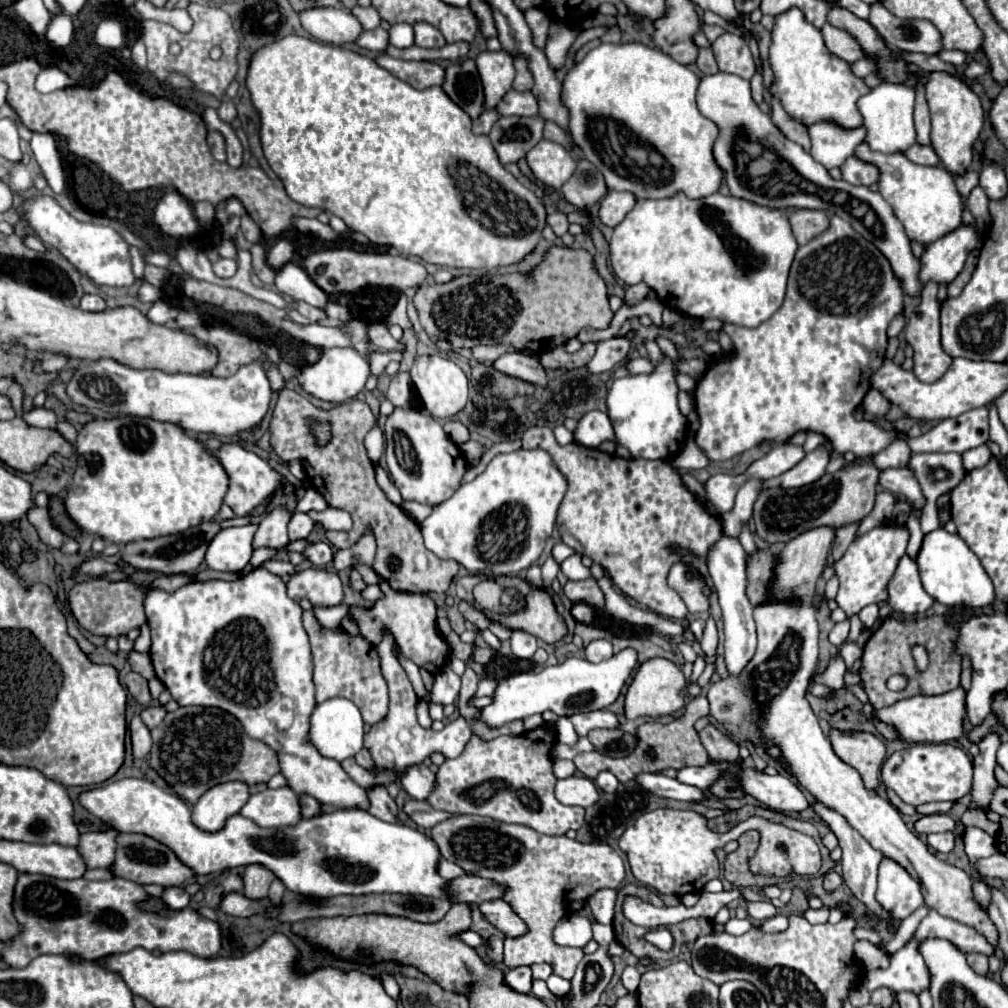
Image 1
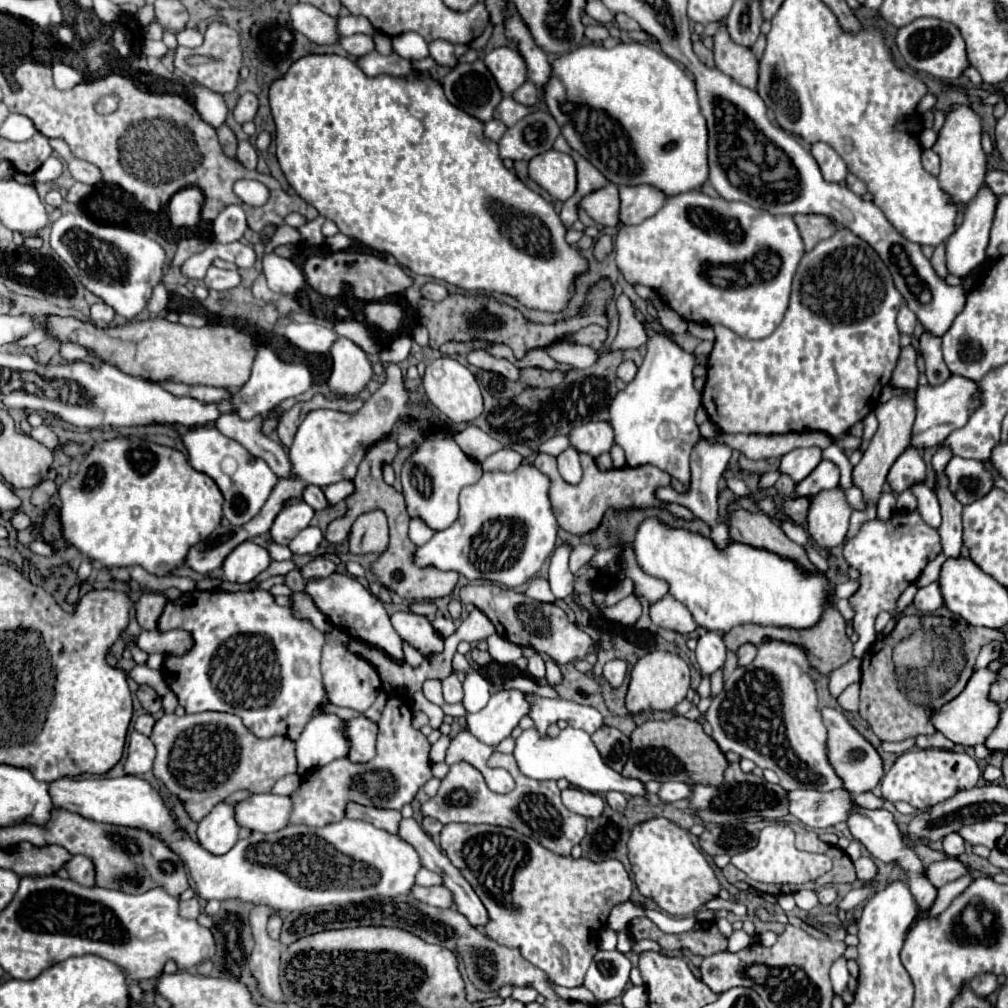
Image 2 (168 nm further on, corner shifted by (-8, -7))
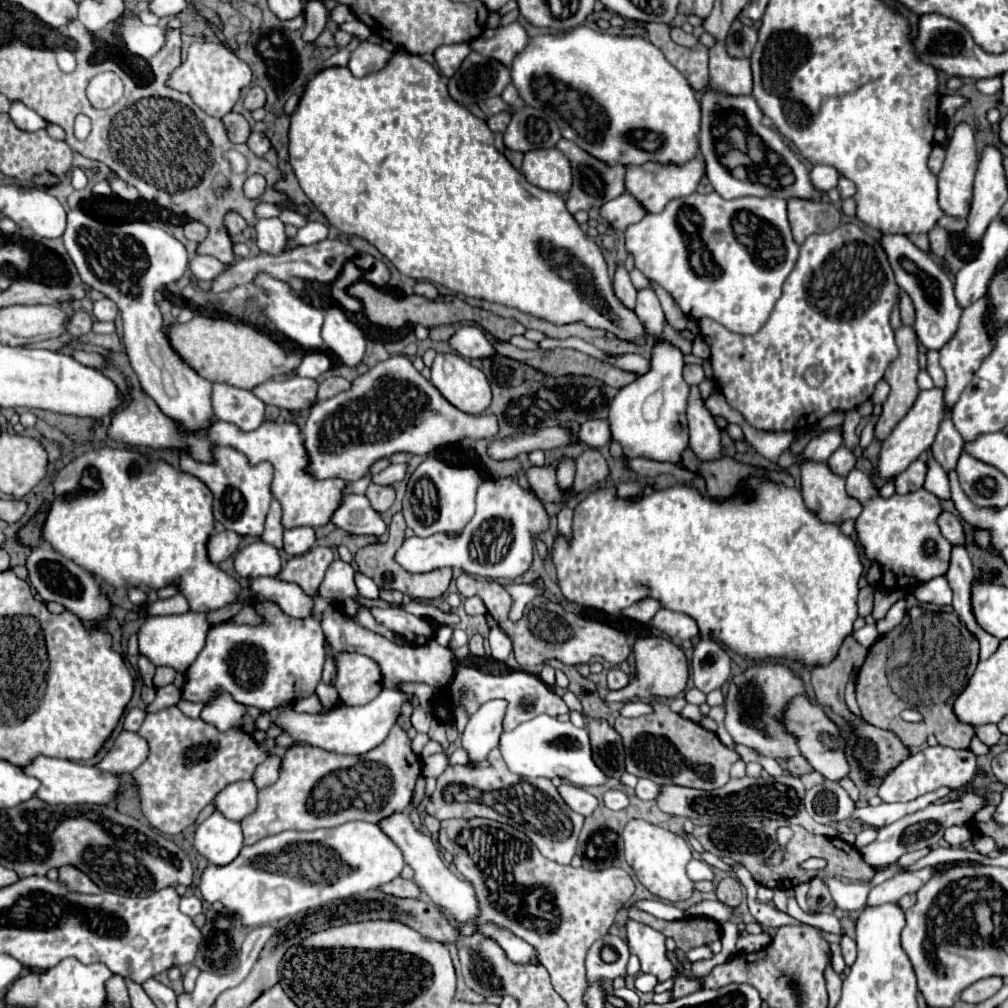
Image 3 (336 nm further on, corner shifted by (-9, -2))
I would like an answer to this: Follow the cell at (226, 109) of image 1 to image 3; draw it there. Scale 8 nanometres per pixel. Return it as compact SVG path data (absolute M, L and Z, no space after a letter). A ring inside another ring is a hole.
M253 86L253 88L249 90L247 98L245 98L245 108L253 112L253 110L261 108L263 104L265 104L265 92L263 92L263 88L259 88L259 86Z

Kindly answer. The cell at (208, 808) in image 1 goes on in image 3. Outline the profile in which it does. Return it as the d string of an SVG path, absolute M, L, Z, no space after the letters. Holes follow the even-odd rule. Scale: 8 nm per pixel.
M217 810L197 826L195 848L211 864L229 864L243 848L243 834L239 822L227 820Z

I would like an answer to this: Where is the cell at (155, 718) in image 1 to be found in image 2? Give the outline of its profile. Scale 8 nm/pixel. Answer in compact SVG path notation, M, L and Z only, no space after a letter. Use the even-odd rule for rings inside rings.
M144 713L144 715L140 715L140 717L134 721L134 729L136 729L138 733L144 733L144 735L148 735L148 733L152 731L154 723L156 723L156 719L154 719L152 715Z

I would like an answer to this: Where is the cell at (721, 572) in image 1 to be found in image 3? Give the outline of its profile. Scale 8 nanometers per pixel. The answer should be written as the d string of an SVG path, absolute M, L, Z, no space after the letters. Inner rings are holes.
M691 386L689 406L687 406L687 420L689 420L689 448L701 462L715 462L721 458L721 432L705 408L703 398L699 396L697 386Z

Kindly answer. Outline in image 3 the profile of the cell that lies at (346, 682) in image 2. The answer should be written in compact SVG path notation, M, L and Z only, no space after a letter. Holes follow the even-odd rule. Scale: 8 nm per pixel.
M339 652L333 660L337 666L335 688L343 704L363 706L379 696L383 690L383 676L371 658L353 652Z

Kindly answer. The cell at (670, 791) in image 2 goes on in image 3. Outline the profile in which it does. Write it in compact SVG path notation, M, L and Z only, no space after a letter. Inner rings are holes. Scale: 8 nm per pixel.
M639 780L639 784L635 786L635 794L641 798L641 800L655 800L659 796L659 790L661 786L651 782L651 780Z

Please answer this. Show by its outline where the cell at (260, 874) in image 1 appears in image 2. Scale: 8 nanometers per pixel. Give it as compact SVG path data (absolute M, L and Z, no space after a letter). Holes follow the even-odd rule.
M254 907L250 913L252 933L254 933L254 949L250 957L250 973L258 981L258 991L264 999L274 1003L286 1003L286 997L280 991L278 983L278 965L282 955L280 941L272 941L266 933L270 911L266 907Z

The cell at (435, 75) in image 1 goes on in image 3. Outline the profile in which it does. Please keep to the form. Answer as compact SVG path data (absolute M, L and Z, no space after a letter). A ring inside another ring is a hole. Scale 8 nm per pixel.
M363 40L351 54L351 60L347 64L347 68L353 72L353 76L361 78L373 72L379 72L387 66L387 62L391 60L391 52L387 52L385 48L381 48L379 44L371 44L367 40Z

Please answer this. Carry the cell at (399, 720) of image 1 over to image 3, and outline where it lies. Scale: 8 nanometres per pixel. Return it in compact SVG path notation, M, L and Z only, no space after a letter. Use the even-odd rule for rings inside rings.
M397 722L387 740L359 760L347 760L343 754L297 744L283 754L283 772L279 780L259 790L259 808L241 820L245 844L255 844L283 830L333 828L349 820L377 822L409 806L417 778L419 756L411 748L411 738Z

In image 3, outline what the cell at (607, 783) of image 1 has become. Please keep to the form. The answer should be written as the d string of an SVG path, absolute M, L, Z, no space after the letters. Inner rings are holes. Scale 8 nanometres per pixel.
M609 790L609 792L605 792L603 802L611 810L623 810L623 808L629 806L629 798L627 798L627 794L623 790Z

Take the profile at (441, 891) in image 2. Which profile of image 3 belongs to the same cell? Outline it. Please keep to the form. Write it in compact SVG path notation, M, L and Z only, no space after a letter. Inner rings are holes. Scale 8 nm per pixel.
M395 878L389 884L381 886L379 890L393 894L393 896L399 896L399 898L419 898L421 896L419 886L415 886L413 880L403 880L403 878Z

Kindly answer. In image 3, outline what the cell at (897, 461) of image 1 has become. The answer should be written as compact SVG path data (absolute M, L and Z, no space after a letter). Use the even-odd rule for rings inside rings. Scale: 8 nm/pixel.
M915 460L907 470L903 470L903 474L895 476L897 492L899 494L909 494L909 492L915 492L915 490L923 488L925 472L927 472L927 464L923 460Z

